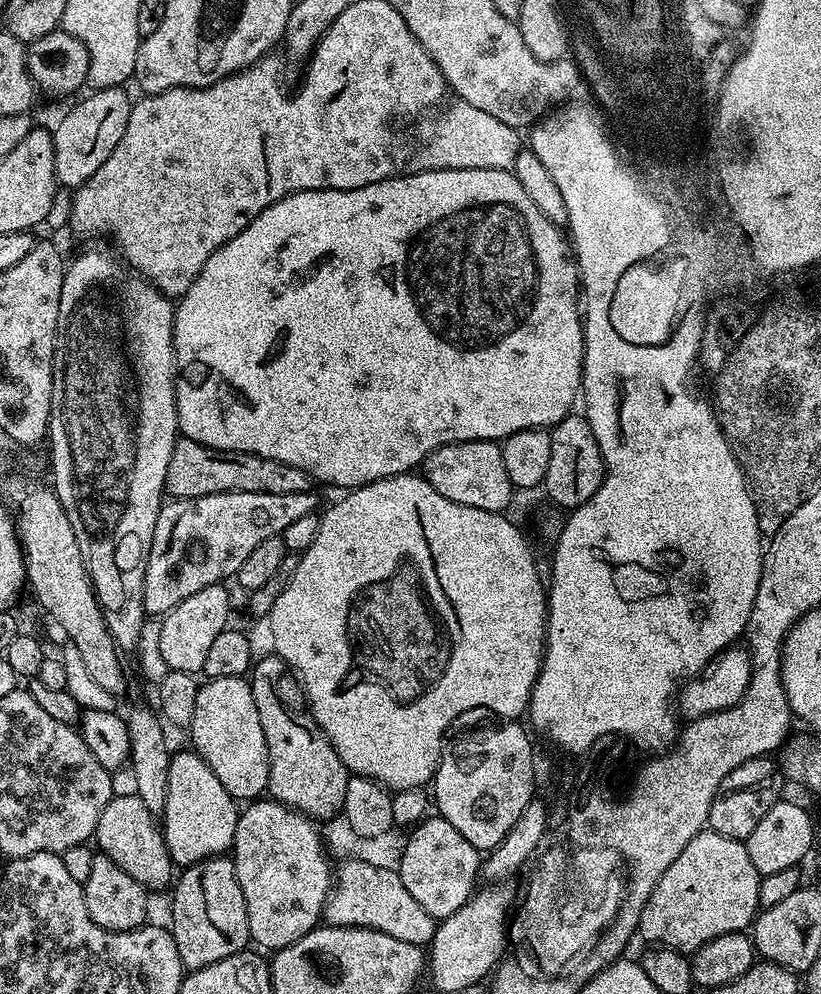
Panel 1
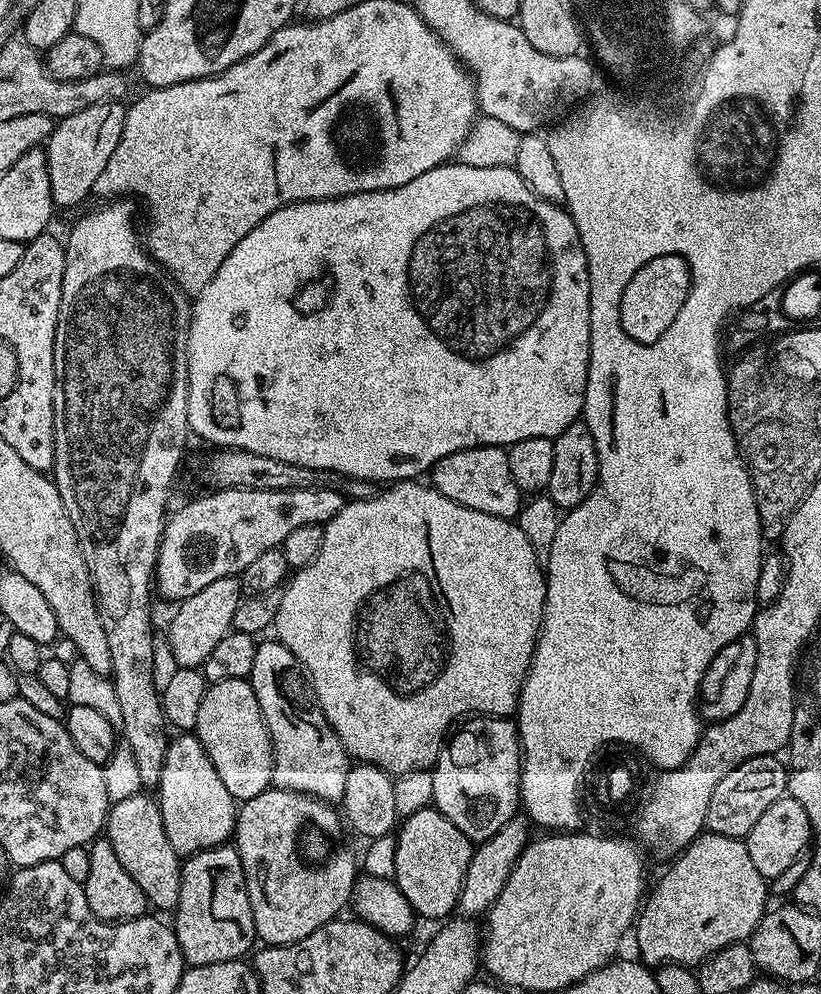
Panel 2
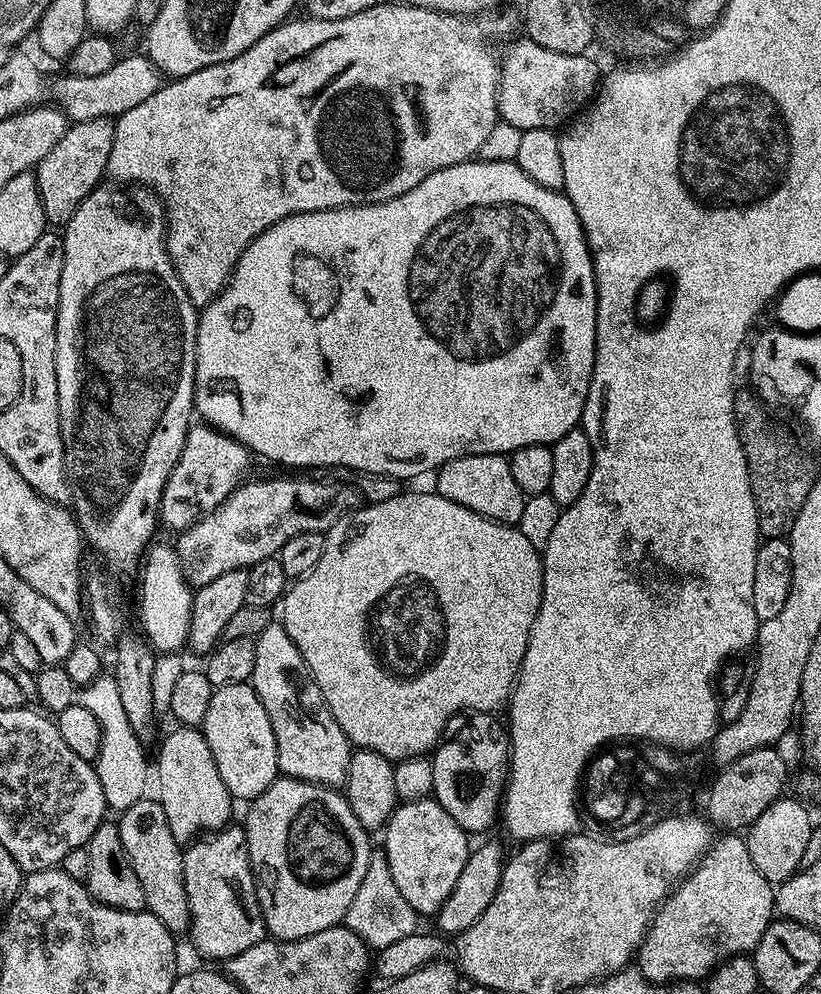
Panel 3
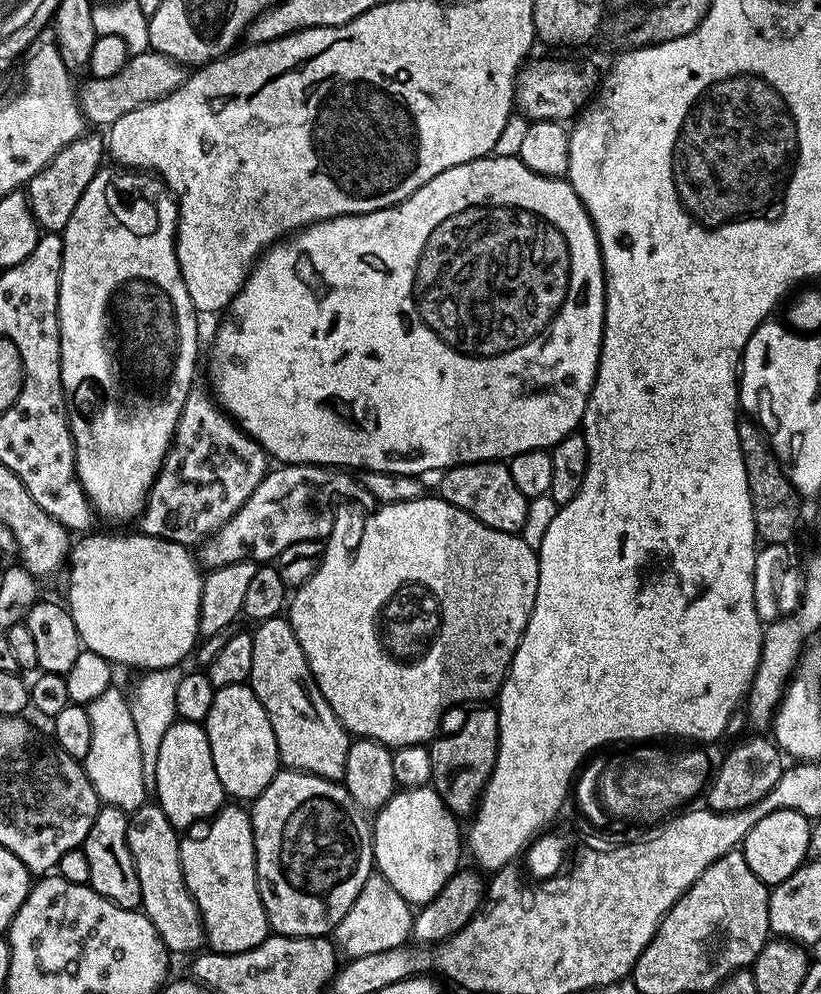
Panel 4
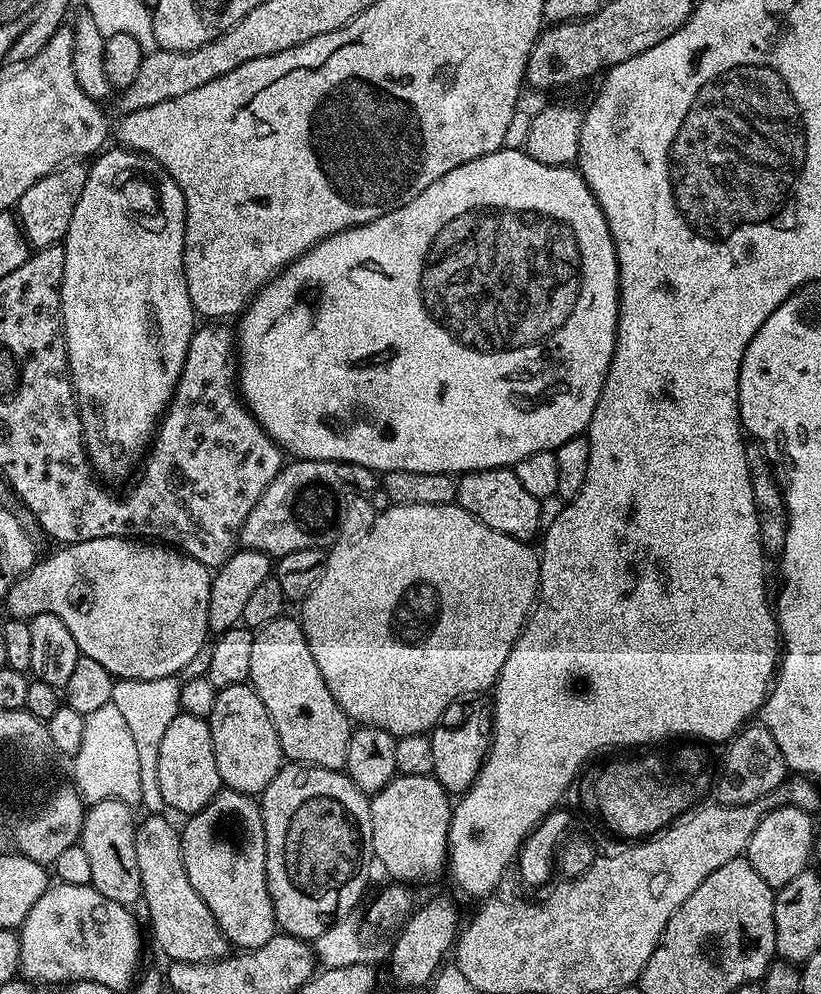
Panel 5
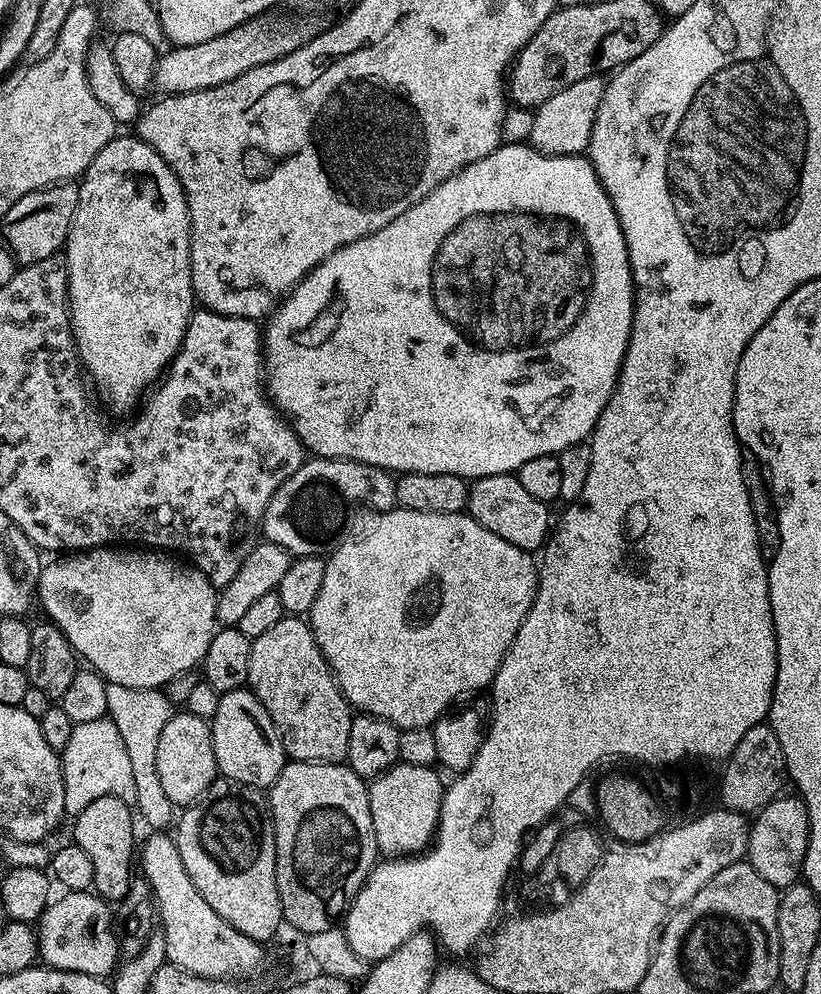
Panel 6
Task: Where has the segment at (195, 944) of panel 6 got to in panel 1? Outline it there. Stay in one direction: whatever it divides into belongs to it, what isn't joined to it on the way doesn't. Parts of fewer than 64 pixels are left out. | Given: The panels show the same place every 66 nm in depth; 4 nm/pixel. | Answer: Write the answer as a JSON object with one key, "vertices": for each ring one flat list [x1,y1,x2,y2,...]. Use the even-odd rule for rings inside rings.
{"vertices":[[113,796,106,810,102,810,102,818,98,818,94,844,103,855,118,862,118,866,122,866,122,870,126,870,126,874,130,874,130,878,148,889,149,893,156,894,173,883,174,865,166,850,164,833,157,817,146,810,142,798]]}

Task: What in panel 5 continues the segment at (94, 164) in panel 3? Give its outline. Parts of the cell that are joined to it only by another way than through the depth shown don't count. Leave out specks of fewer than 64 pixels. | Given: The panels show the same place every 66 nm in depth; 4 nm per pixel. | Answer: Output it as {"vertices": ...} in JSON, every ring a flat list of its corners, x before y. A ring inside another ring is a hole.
{"vertices":[[69,162,46,174,46,178,38,178,38,182,34,182,34,186,30,186,16,204,14,212,20,221,20,229,33,249,61,243,70,230,70,218,74,218,78,198,88,181,88,168,82,165,80,162]]}

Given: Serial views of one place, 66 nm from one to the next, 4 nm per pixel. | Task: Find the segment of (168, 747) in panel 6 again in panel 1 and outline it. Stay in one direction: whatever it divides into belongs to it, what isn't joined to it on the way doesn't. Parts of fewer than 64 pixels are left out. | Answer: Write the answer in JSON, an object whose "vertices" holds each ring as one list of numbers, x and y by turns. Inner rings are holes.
{"vertices":[[195,750,176,752,170,762,170,782,166,786,166,806,162,813,162,831,166,850,173,865,187,866,208,860,212,856,223,856,231,849,238,826,237,801,214,778,214,770]]}

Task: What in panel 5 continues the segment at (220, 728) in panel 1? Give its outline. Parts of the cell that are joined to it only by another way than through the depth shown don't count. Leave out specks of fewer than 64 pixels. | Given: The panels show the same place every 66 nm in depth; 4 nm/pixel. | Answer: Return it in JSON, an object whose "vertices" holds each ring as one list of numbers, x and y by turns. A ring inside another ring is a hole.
{"vertices":[[251,683,226,686,219,689,214,702,214,710,207,716,214,746,214,762,218,762,220,783,235,792,245,792,250,797,264,792,270,782,274,782,285,763,284,752,280,749,278,734,262,706,262,698,252,688]]}

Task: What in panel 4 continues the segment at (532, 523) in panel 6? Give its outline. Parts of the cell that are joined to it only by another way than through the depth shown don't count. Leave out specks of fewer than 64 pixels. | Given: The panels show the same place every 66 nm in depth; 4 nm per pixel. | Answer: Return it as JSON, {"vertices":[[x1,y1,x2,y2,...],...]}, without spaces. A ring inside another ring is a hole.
{"vertices":[[487,460,477,464,460,464,456,468,447,469,440,478,438,495,441,500,466,510,494,530,517,534,525,531,523,528,528,520,530,500,522,494,522,490,518,490,514,478,510,478,507,463]]}

